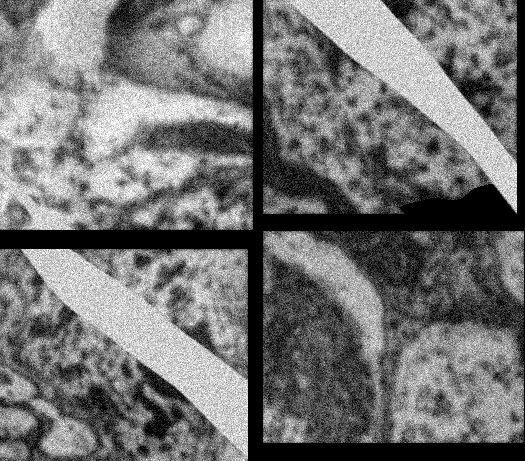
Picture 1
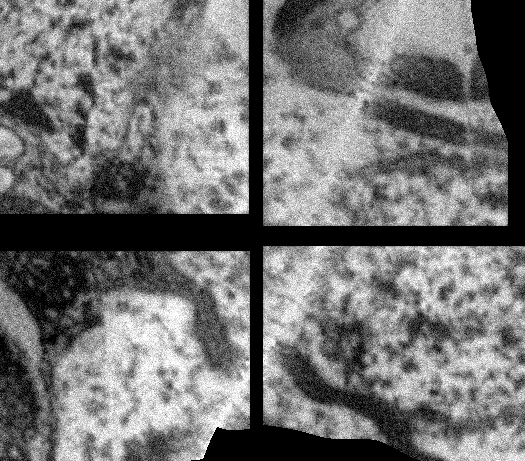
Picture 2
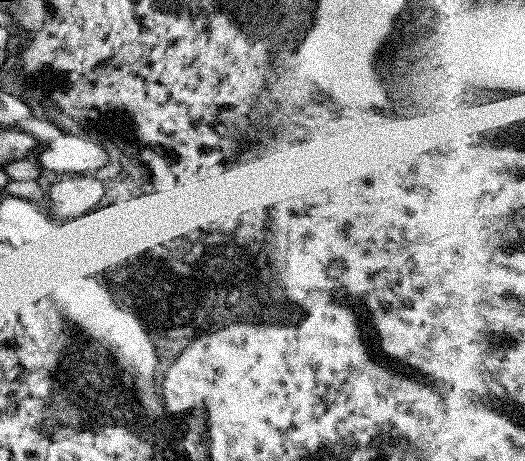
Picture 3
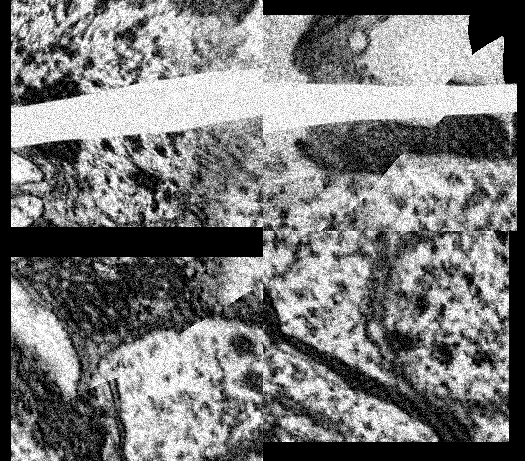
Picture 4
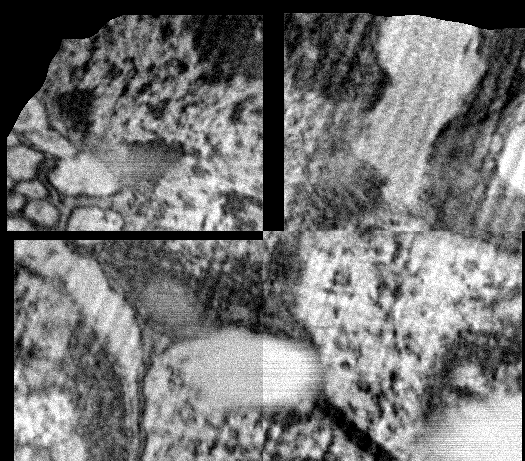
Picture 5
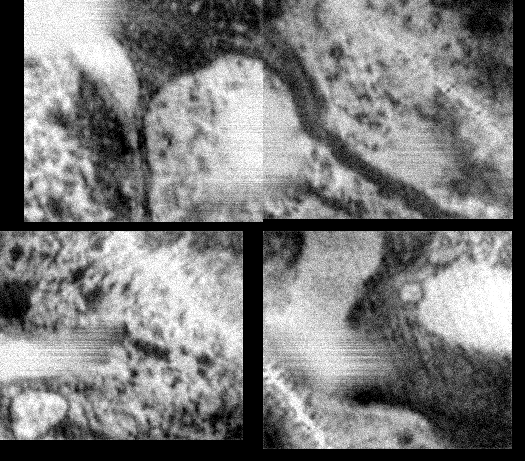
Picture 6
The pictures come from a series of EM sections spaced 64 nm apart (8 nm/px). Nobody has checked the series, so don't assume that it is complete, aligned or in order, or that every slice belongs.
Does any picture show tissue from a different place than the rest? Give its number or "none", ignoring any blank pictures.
none

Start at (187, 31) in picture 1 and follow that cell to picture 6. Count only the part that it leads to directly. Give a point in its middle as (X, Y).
(411, 292)

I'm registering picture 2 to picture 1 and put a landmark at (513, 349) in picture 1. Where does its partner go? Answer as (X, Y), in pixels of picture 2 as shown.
(172, 324)

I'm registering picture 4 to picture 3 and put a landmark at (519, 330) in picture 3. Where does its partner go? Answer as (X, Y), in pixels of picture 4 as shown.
(414, 331)

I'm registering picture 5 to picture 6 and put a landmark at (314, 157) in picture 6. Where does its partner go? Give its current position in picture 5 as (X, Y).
(325, 429)

